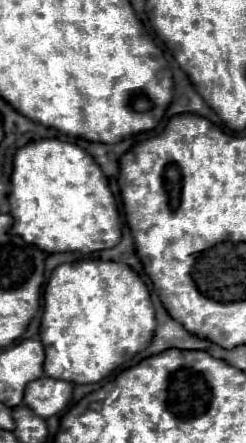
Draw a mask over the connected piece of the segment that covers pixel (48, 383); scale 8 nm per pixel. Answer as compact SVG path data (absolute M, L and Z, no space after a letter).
M42 376L30 382L30 386L26 386L24 404L34 410L40 418L50 418L70 404L72 388L72 382Z

